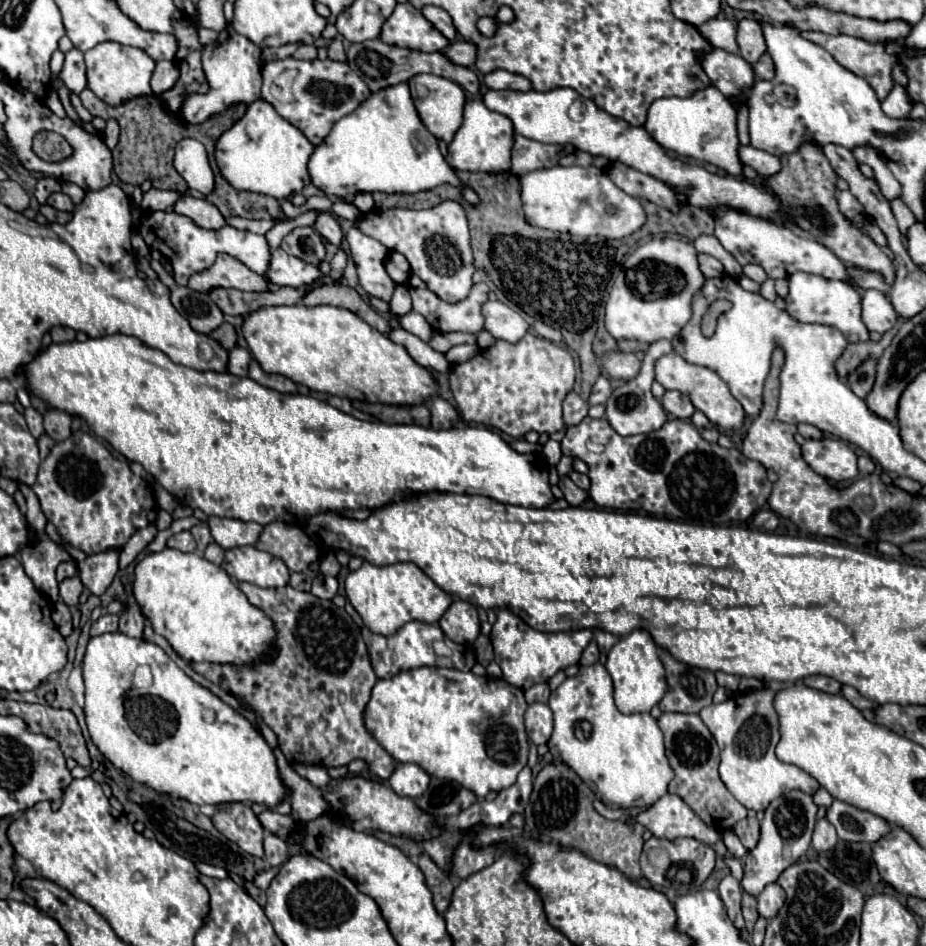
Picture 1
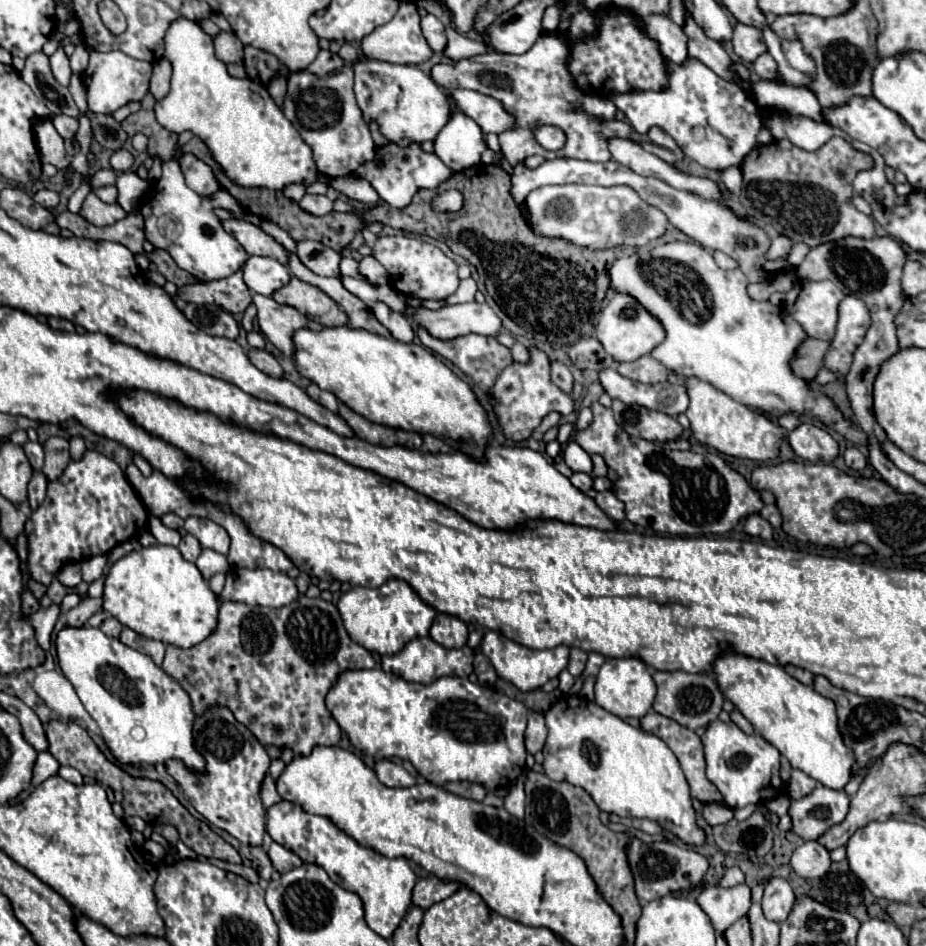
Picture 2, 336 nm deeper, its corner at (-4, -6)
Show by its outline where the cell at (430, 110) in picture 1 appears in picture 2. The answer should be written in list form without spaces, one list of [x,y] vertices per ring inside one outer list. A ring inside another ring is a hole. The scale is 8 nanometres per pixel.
[[[358,61],[354,69],[354,95],[362,109],[364,121],[374,121],[380,133],[394,145],[412,145],[432,141],[450,117],[446,93],[430,75],[414,65],[392,65],[384,61]]]

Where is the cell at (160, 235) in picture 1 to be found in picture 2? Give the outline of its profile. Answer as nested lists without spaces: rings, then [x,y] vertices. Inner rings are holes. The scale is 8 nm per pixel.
[[[178,161],[162,163],[162,177],[146,191],[138,211],[144,217],[146,239],[156,247],[170,253],[176,265],[202,281],[224,279],[236,273],[248,259],[242,245],[222,229],[216,217],[216,207],[240,207],[240,203],[230,193],[216,193],[210,199],[194,193],[180,171]]]

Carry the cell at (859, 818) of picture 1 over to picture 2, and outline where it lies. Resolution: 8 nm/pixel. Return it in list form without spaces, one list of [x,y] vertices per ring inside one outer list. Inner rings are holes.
[[[818,785],[812,793],[800,797],[800,799],[792,799],[790,801],[790,809],[788,809],[788,815],[792,819],[792,833],[802,837],[804,841],[810,841],[810,839],[816,839],[820,837],[828,827],[840,823],[846,813],[848,813],[848,803],[850,803],[850,797],[844,793],[844,791],[838,791],[838,789],[830,789],[830,787],[824,787],[824,785]]]

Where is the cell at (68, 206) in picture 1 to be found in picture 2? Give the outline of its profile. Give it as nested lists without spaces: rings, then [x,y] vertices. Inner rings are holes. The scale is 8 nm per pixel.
[[[40,189],[36,195],[34,195],[34,201],[46,209],[54,209],[58,205],[58,193],[56,191],[50,191],[50,189]]]

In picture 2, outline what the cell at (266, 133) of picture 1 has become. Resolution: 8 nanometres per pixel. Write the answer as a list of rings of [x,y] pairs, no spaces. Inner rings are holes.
[[[185,17],[176,19],[166,33],[166,49],[164,57],[172,63],[172,87],[170,93],[156,103],[156,119],[162,127],[172,133],[192,131],[198,135],[214,155],[214,159],[226,169],[228,177],[242,187],[268,187],[268,189],[284,189],[288,183],[304,183],[310,185],[316,181],[316,165],[312,159],[312,149],[302,141],[292,123],[284,117],[284,113],[276,107],[266,87],[252,83],[250,79],[236,79],[226,71],[226,65],[216,59],[212,37],[204,33],[198,22]]]

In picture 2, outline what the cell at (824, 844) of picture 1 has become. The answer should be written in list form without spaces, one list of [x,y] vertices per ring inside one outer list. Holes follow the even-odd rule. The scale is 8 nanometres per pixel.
[[[806,841],[794,851],[790,865],[796,871],[796,875],[804,879],[816,879],[828,873],[830,853],[816,841]]]

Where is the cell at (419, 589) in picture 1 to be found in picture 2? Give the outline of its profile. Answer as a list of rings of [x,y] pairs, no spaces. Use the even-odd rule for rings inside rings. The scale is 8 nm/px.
[[[390,579],[378,589],[354,587],[338,599],[336,607],[350,639],[380,655],[394,655],[414,637],[426,637],[436,615],[436,611],[426,605],[406,581],[400,579]]]

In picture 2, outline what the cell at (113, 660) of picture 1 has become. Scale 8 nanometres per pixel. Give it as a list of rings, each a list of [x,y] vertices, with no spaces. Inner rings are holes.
[[[64,627],[62,631],[58,631],[56,655],[62,673],[74,685],[80,701],[84,703],[84,709],[100,725],[102,737],[118,761],[134,765],[146,763],[152,767],[156,763],[164,765],[168,759],[182,759],[186,767],[194,771],[204,771],[204,759],[194,749],[194,737],[192,737],[194,713],[190,707],[190,699],[186,691],[160,667],[156,667],[148,655],[142,655],[140,651],[126,647],[124,643],[120,643],[120,639],[108,637],[96,627]],[[136,725],[142,725],[142,729],[146,731],[146,737],[142,741],[134,741],[130,735],[130,731]]]

